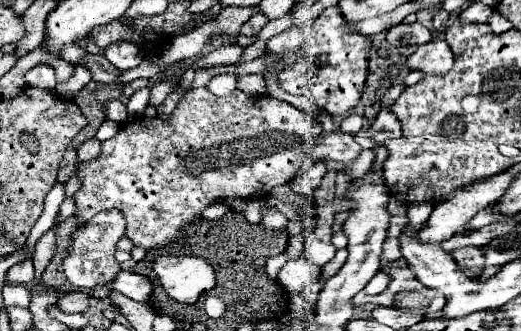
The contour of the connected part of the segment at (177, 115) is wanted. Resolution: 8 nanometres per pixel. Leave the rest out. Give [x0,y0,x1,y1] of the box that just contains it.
[75,87,323,251]

